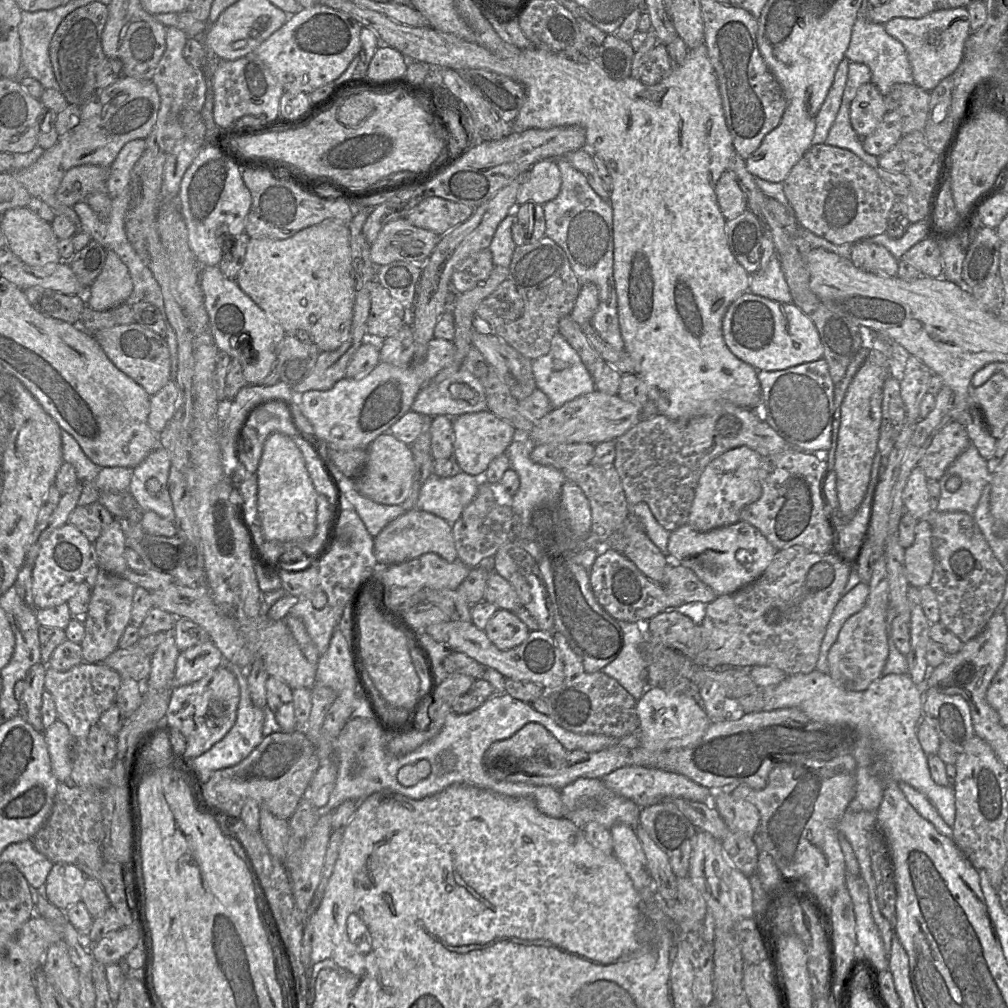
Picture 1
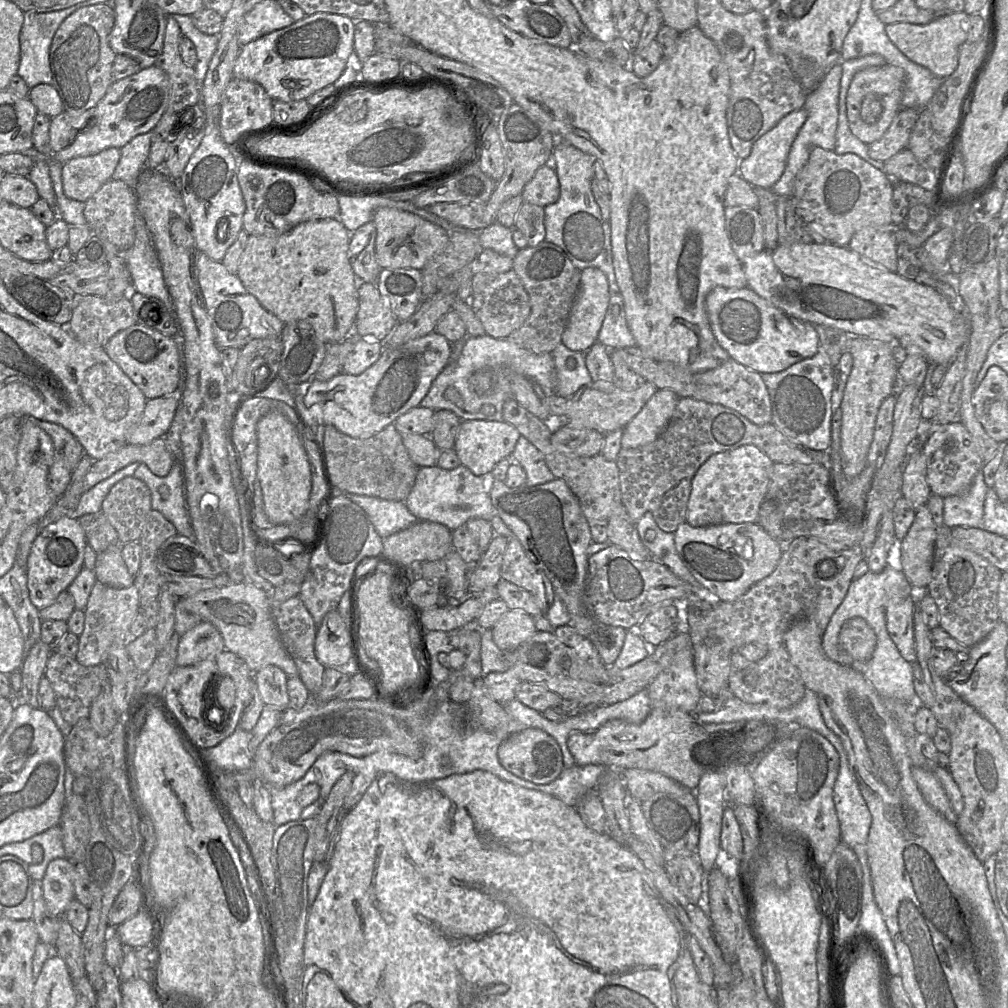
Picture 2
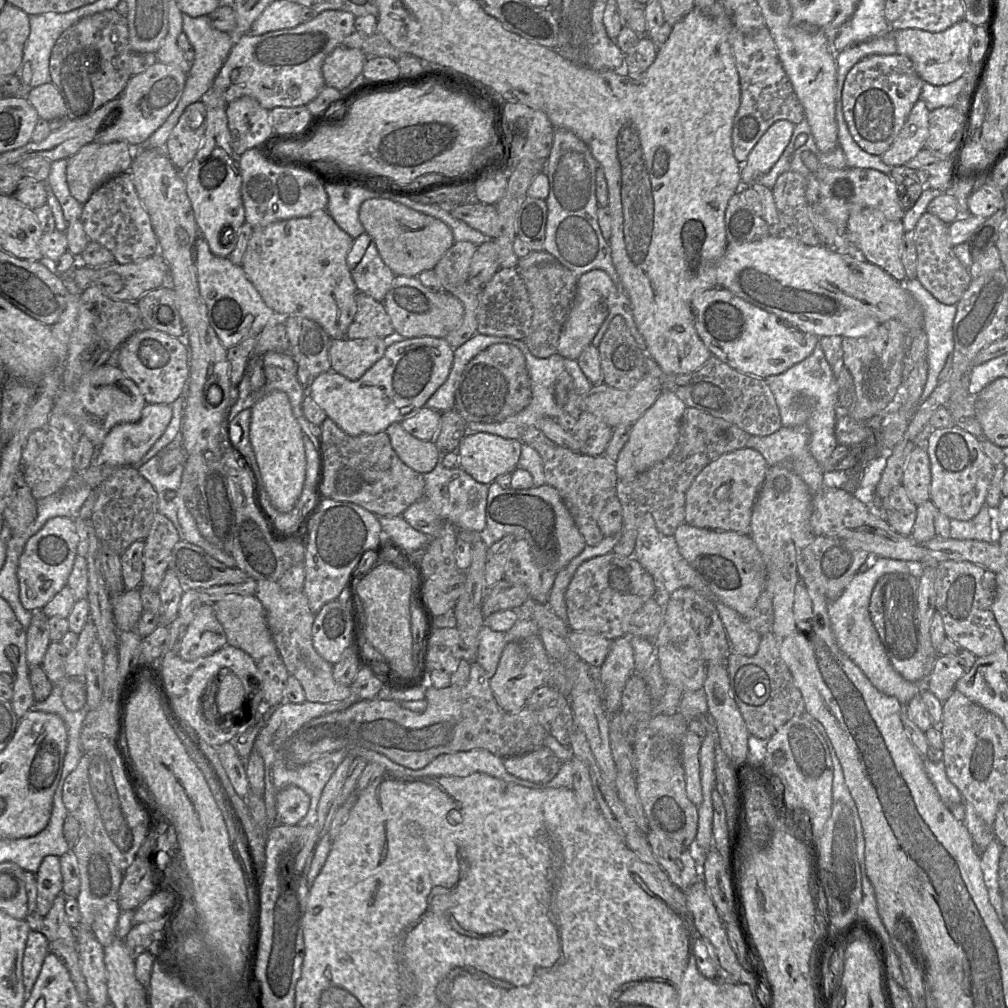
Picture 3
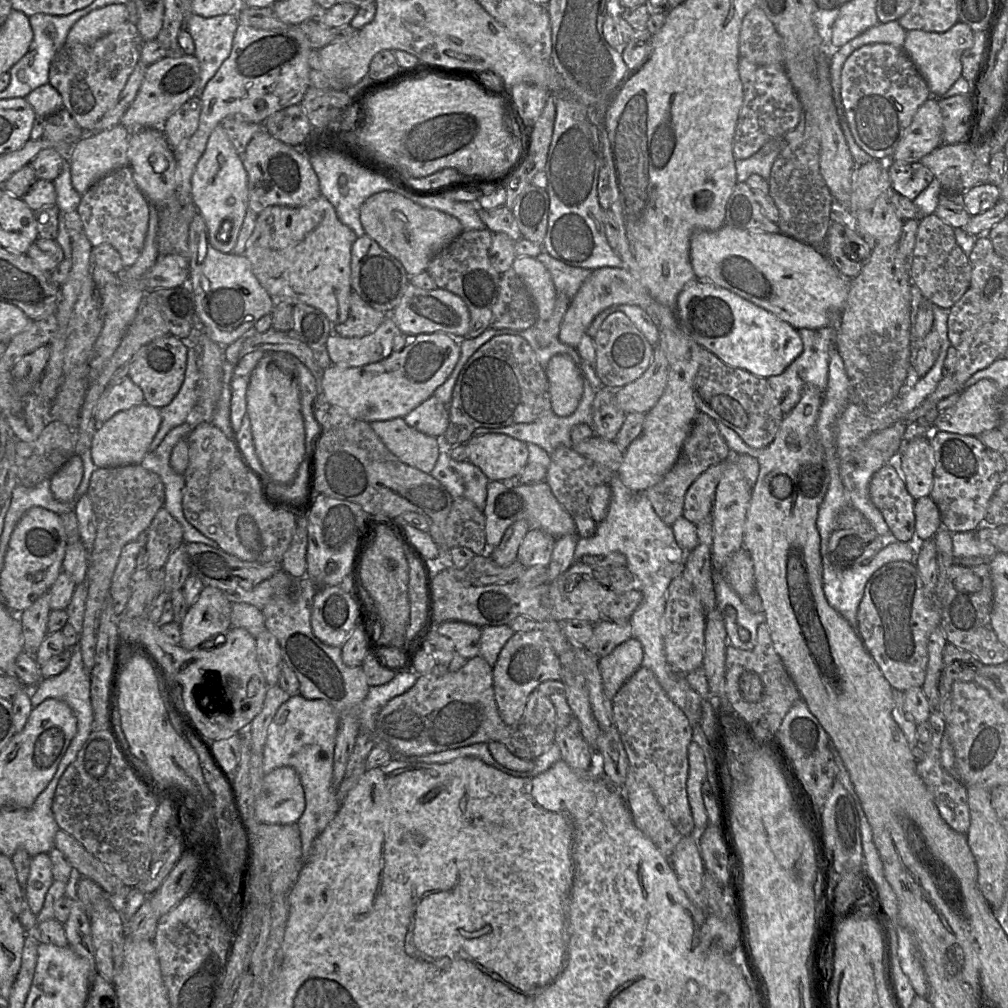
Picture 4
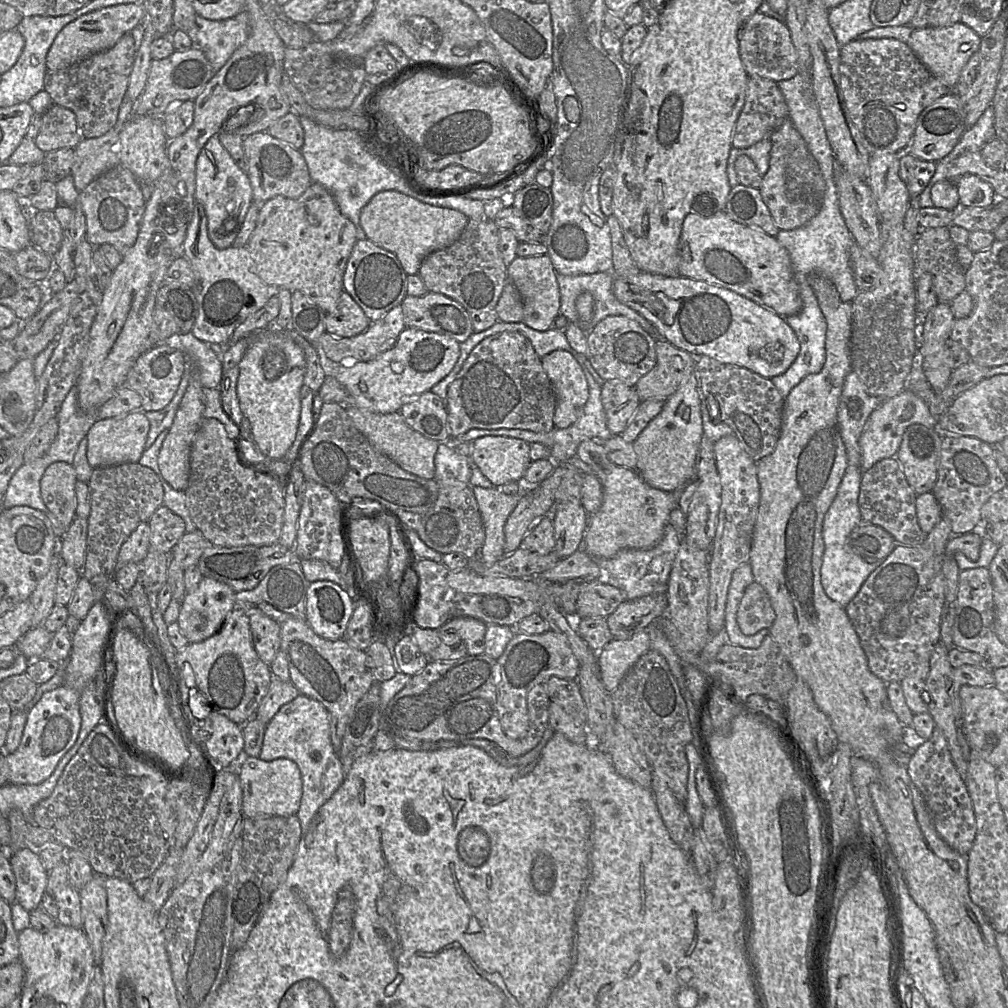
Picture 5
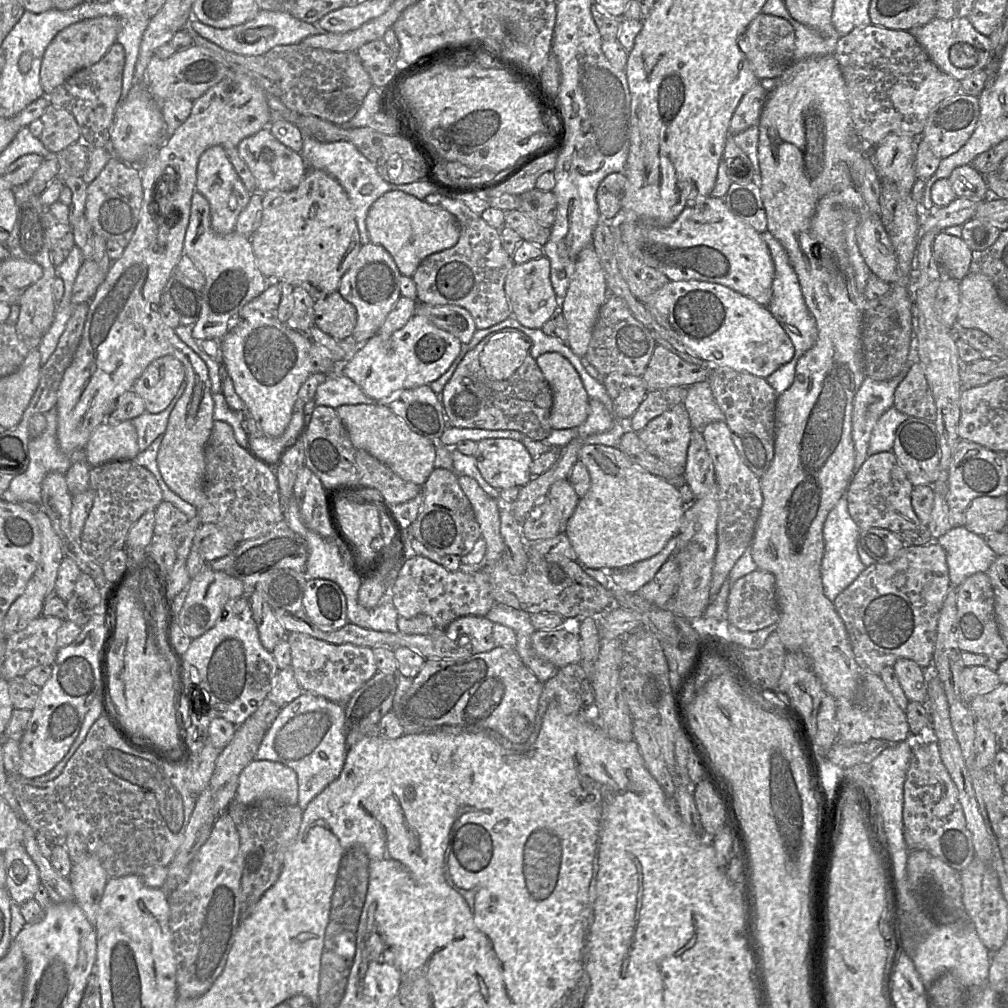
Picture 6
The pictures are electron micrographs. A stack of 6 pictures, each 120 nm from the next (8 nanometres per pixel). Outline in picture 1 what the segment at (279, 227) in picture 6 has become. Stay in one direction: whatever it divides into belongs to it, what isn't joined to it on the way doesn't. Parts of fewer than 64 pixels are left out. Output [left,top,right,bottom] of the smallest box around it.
[236,219,355,352]

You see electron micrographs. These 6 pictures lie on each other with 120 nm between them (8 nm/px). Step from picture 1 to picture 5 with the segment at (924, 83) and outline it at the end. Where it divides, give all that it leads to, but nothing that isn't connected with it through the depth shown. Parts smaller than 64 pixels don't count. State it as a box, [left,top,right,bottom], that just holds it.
[907,22,982,87]

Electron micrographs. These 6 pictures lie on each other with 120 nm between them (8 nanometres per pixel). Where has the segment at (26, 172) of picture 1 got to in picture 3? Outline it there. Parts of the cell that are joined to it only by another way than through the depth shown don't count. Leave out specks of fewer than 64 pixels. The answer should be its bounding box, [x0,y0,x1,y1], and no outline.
[94,62,187,148]

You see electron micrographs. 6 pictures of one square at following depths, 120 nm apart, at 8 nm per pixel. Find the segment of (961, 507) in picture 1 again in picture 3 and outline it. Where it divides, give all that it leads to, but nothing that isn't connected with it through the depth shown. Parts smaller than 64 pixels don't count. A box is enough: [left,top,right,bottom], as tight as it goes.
[950,505,1000,542]

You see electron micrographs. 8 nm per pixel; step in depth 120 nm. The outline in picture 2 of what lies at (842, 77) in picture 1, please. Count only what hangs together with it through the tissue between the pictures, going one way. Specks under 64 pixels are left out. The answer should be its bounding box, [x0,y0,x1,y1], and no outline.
[771,63,842,197]

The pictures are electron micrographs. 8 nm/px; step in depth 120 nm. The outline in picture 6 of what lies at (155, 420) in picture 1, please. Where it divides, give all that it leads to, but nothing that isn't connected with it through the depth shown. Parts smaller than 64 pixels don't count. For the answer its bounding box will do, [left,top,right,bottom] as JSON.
[85,420,139,467]

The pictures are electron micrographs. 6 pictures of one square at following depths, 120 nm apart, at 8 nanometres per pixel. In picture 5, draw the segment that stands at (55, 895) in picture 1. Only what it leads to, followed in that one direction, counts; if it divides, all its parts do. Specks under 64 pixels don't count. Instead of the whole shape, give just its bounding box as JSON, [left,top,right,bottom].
[9,848,49,912]

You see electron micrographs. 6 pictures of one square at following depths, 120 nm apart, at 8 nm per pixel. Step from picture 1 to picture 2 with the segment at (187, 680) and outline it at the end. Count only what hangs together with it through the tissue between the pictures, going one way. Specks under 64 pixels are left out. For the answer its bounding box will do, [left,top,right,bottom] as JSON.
[177,620,225,666]

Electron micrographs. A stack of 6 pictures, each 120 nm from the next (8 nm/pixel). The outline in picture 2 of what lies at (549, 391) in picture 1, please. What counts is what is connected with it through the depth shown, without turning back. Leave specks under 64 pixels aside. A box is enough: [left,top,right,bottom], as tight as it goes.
[551,342,593,399]

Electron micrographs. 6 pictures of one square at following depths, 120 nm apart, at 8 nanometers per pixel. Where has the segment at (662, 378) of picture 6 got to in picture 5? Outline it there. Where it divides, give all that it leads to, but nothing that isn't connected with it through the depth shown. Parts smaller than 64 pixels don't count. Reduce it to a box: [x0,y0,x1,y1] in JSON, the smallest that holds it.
[634,339,696,402]

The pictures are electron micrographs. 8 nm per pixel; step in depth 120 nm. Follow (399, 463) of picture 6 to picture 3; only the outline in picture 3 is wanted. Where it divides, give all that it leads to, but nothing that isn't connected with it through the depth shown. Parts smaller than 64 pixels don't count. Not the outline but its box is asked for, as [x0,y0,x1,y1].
[385,423,441,474]

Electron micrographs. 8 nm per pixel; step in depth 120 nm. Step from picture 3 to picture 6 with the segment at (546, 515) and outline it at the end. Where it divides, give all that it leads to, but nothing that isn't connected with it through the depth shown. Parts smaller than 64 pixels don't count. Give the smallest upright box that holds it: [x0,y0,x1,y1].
[458,476,504,564]

